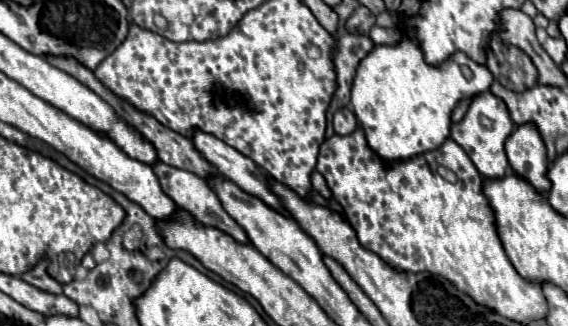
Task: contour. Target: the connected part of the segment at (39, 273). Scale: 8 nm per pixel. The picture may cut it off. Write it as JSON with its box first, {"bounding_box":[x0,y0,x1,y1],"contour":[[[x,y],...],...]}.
{"bounding_box":[21,265,63,295],"contour":[[[37,265],[37,267],[33,267],[31,271],[23,273],[21,279],[23,279],[25,283],[31,283],[33,287],[37,287],[37,289],[41,289],[41,291],[47,291],[47,293],[53,293],[53,295],[61,295],[61,293],[63,293],[63,285],[59,285],[55,279],[51,279],[51,277],[47,275],[47,271],[45,271],[43,265]]]}

